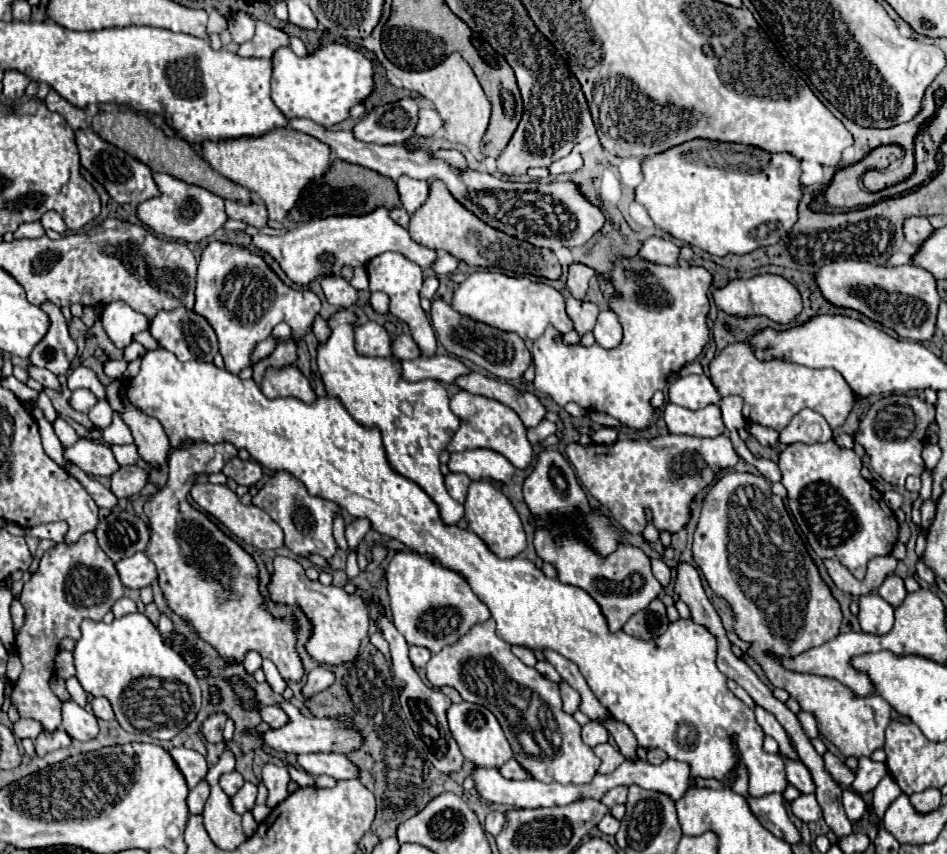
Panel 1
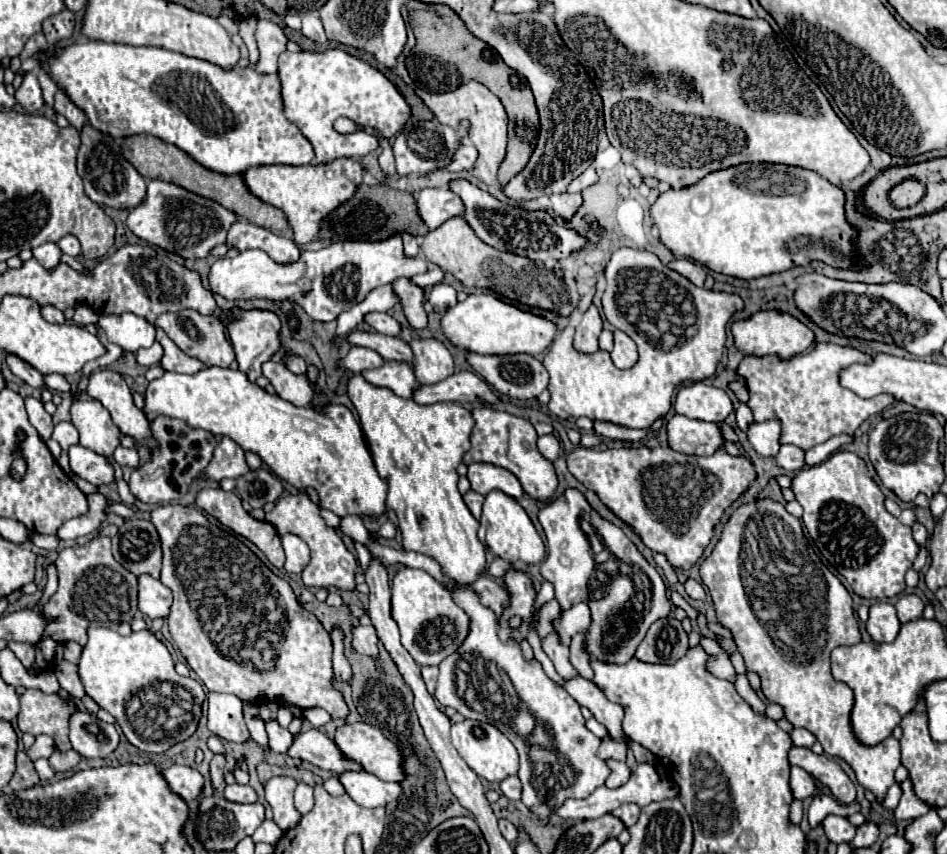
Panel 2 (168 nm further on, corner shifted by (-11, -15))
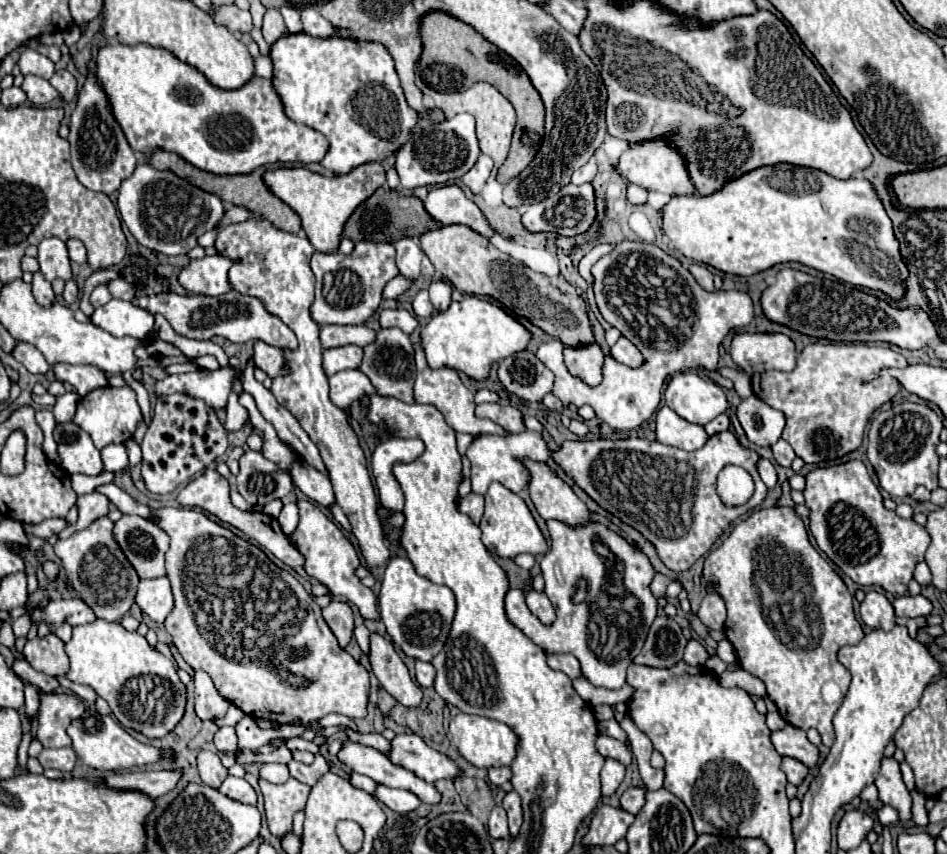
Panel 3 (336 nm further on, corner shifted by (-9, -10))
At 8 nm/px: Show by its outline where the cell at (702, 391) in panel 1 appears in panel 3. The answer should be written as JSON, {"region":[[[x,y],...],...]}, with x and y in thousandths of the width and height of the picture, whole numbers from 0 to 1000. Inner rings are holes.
{"region":[[[730,433],[709,443],[702,457],[702,471],[721,492],[738,499],[751,494],[770,475],[761,452]]]}

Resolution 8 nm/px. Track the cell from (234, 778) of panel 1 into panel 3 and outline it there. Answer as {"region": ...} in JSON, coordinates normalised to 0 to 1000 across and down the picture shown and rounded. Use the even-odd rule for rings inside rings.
{"region":[[[240,909],[238,916],[233,918],[231,927],[246,934],[246,937],[250,937],[250,939],[257,939],[257,941],[265,941],[265,944],[271,941],[271,930],[269,930],[269,925],[265,923],[265,918],[259,911]]]}

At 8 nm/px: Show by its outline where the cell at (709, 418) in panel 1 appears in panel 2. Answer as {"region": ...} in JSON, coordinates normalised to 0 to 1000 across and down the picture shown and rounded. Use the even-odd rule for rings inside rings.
{"region":[[[711,486],[704,493],[706,523],[723,533],[753,533],[761,523],[770,533],[780,533],[776,519],[768,516],[759,495],[744,495],[721,486]]]}

